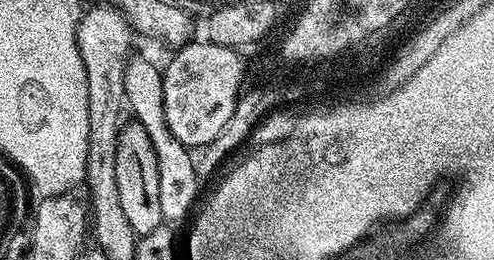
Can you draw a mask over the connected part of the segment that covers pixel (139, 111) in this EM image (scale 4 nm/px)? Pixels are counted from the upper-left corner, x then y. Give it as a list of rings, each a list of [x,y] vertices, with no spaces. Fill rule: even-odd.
[[[139,56],[131,57],[125,66],[124,88],[126,103],[132,108],[133,117],[141,123],[153,142],[157,154],[157,168],[160,172],[160,210],[163,219],[168,222],[180,222],[193,211],[193,204],[200,188],[198,172],[189,149],[178,141],[168,126],[164,111],[164,88],[162,71],[151,65],[148,60]],[[192,208],[192,209],[191,209]]]

